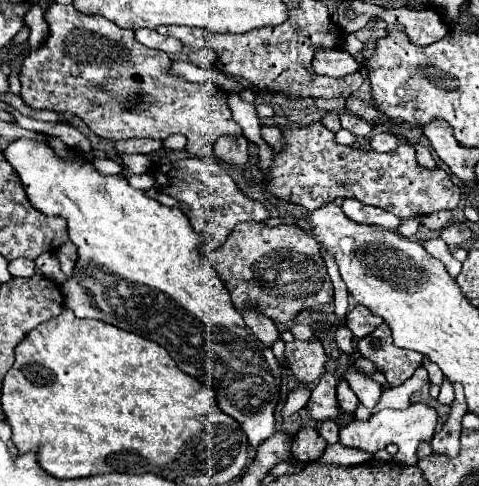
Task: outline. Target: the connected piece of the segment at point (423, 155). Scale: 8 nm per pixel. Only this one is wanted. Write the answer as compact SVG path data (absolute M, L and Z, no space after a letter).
M414 145L414 149L416 149L416 157L418 157L418 163L422 165L422 167L434 167L436 165L436 161L432 159L432 155L430 155L430 151L426 149L426 147L422 147L422 145Z

